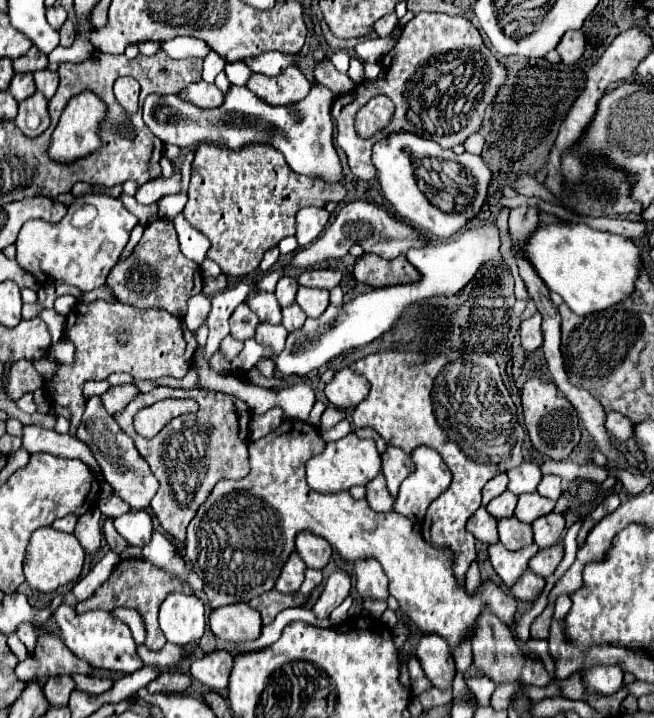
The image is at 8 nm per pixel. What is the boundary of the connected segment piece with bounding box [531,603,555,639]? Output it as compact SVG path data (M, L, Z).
M547 605L545 611L531 623L531 639L545 639L549 633L549 623L553 619L553 609L555 605Z

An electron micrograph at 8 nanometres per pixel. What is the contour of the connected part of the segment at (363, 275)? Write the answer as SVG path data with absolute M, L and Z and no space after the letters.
M363 253L355 261L351 273L353 273L355 281L371 285L371 287L385 287L385 285L419 281L417 269L405 257L397 257L397 259L387 261L377 255Z

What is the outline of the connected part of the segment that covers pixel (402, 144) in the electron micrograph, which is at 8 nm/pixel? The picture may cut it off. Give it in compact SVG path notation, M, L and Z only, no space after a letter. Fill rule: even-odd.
M409 131L389 133L385 139L377 141L373 145L371 161L377 169L377 179L381 183L381 191L385 195L385 199L397 209L397 213L401 217L411 219L415 225L431 231L439 239L449 239L463 225L467 225L471 217L475 217L479 213L479 209L487 197L487 187L491 181L491 171L481 155L471 155L471 153L455 155L451 149L441 149L435 141L423 139L423 137L409 133ZM421 157L437 157L437 159L449 157L449 161L457 161L459 165L469 169L469 173L473 173L473 177L477 177L477 197L473 197L473 205L469 205L469 209L465 209L465 213L441 213L441 209L437 209L435 205L429 205L429 201L425 201L425 195L421 189L417 189L417 179L413 177L413 165L417 165L417 161L421 161Z

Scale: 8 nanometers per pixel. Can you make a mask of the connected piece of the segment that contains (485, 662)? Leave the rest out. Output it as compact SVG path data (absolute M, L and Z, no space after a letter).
M485 609L485 613L481 613L481 617L477 617L477 625L473 627L473 665L475 669L479 669L483 675L491 677L497 685L507 683L507 681L515 681L521 679L525 685L537 685L537 687L547 687L549 685L549 673L545 671L541 661L531 661L527 657L519 659L519 645L511 633L511 629L499 621L497 615L489 613Z

